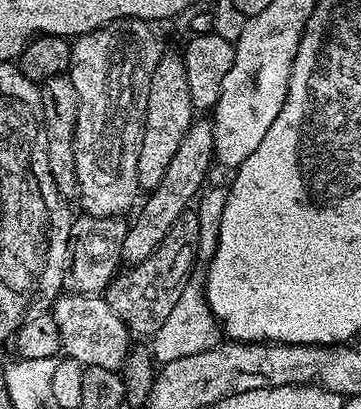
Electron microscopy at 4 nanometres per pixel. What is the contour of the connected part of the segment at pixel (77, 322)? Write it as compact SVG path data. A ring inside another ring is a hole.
M89 292L62 294L53 301L52 313L59 327L61 351L69 359L85 367L104 366L104 370L118 372L132 345L132 333L126 323L108 306L105 295Z

